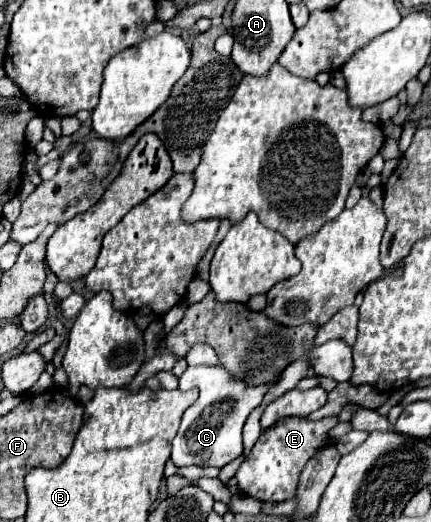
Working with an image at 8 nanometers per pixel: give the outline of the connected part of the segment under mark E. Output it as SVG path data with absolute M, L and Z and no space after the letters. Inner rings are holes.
M337 415L323 417L319 421L311 421L305 417L283 417L279 419L273 427L265 429L257 445L253 447L251 455L241 463L237 469L237 487L243 493L249 493L251 487L255 485L255 499L259 501L269 501L269 503L281 503L287 499L295 497L297 485L299 485L299 475L305 467L305 463L315 457L319 449L325 445L331 445L327 433L339 423Z

